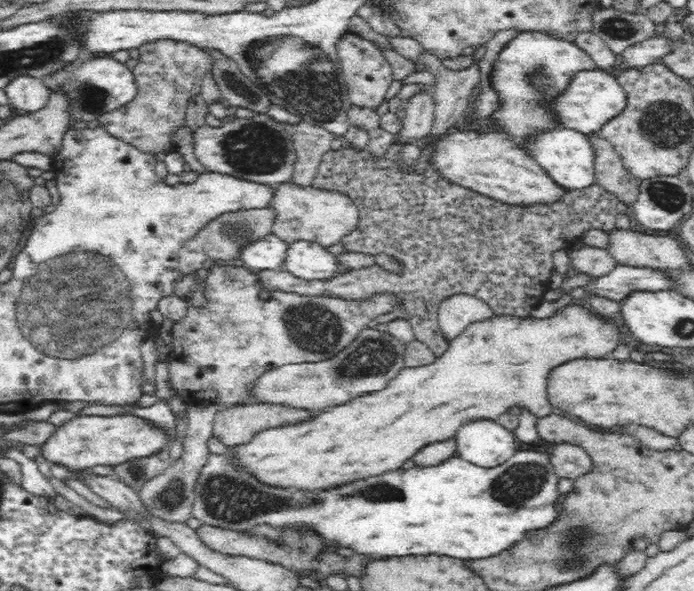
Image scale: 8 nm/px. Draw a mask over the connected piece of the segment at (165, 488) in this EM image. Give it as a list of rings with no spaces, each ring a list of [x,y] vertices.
[[[210,401],[192,405],[189,409],[188,428],[181,457],[172,462],[172,466],[167,472],[145,481],[142,490],[138,491],[138,495],[142,497],[142,503],[146,503],[148,509],[152,509],[152,513],[157,517],[181,523],[186,523],[186,520],[192,517],[193,486],[210,454],[207,441],[213,436],[214,418],[218,412],[224,410],[224,407],[223,404]]]

